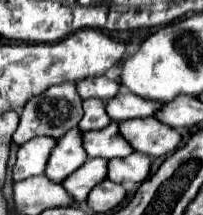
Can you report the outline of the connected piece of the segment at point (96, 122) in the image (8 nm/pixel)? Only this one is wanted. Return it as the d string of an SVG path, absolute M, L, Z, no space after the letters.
M89 98L89 100L83 100L83 118L79 122L79 128L85 132L85 130L101 130L105 128L111 120L105 112L105 102L99 100L99 98Z

